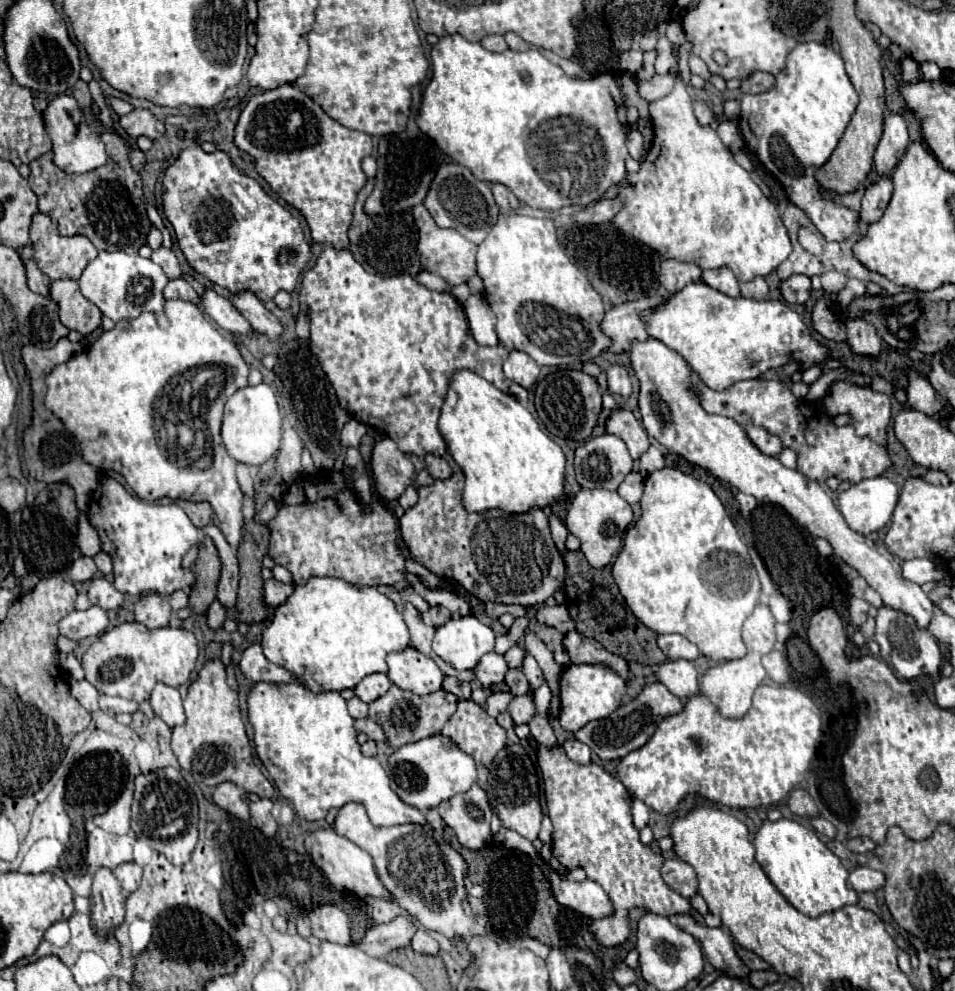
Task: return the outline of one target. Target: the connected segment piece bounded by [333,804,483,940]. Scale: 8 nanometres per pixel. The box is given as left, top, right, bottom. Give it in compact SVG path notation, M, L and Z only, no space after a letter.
M345 804L339 810L333 828L373 858L379 880L383 880L383 886L391 892L391 902L399 904L423 928L435 930L447 938L461 936L465 940L475 934L483 934L479 922L473 916L467 916L461 906L467 898L467 862L443 838L437 838L435 830L429 824L377 828L371 824L361 804Z

